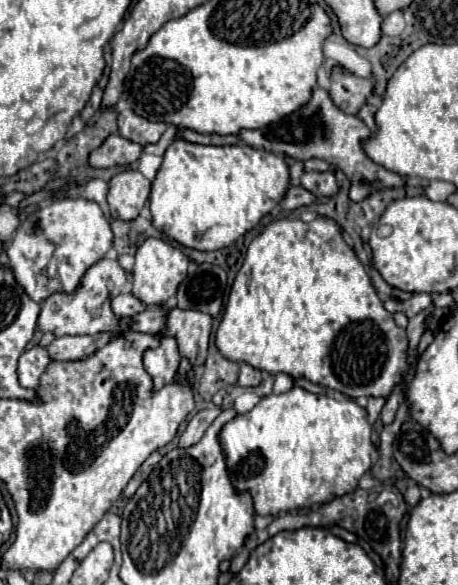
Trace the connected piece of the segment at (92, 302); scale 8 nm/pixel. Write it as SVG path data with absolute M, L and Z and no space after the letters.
M100 259L98 263L94 263L84 273L80 287L74 293L54 293L42 303L38 327L42 331L52 331L56 337L62 337L62 335L96 335L100 331L110 331L110 333L118 335L120 333L118 317L110 309L110 289L108 289L110 287L108 281L114 277L126 277L126 273L118 265L118 261Z

